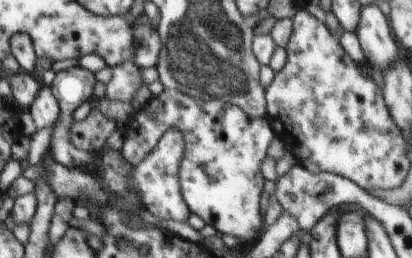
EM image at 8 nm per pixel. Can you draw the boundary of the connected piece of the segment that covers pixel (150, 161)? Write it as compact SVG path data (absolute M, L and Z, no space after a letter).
M168 129L159 138L154 149L136 166L131 168L129 186L137 191L142 206L160 220L187 222L191 212L181 193L179 168L184 158L185 138L176 129Z

